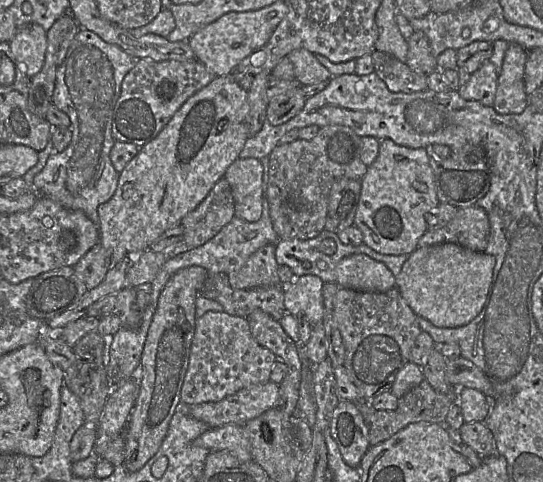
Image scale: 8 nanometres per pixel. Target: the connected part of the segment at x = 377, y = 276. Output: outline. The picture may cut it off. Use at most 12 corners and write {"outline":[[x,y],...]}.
{"outline":[[365,254],[336,265],[337,284],[368,292],[396,288],[388,267]]}

